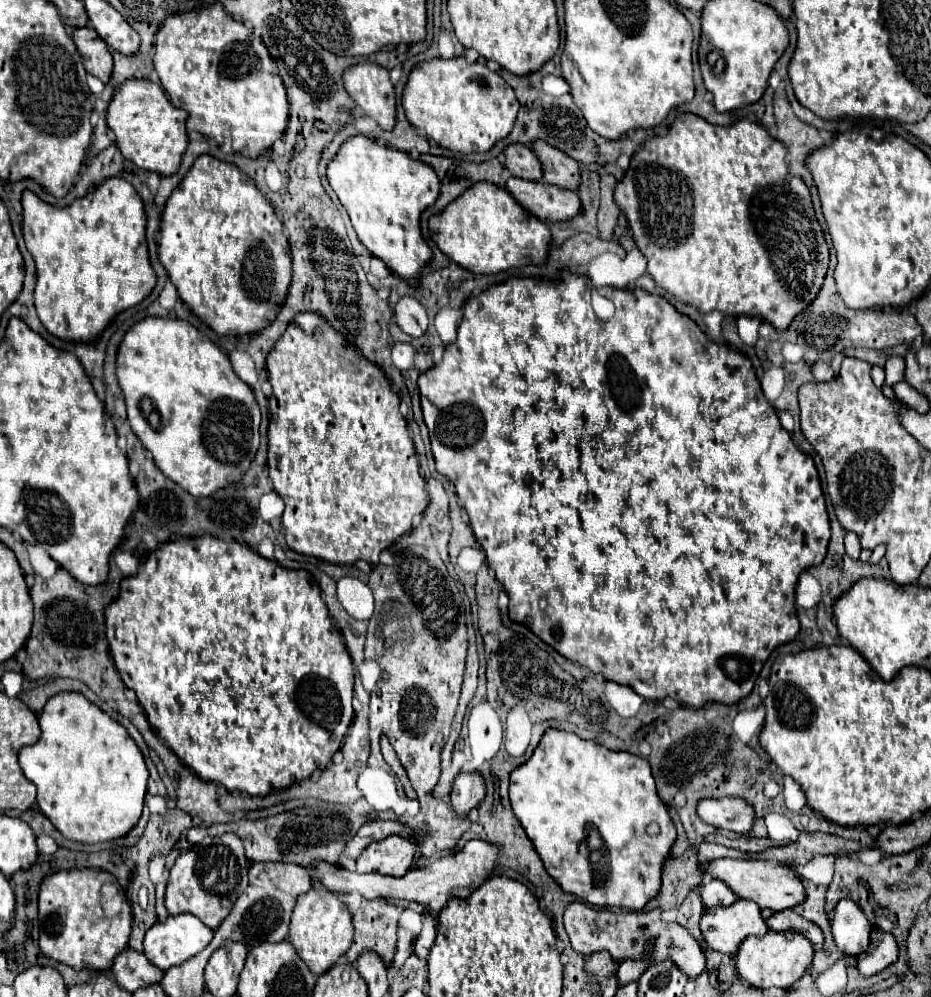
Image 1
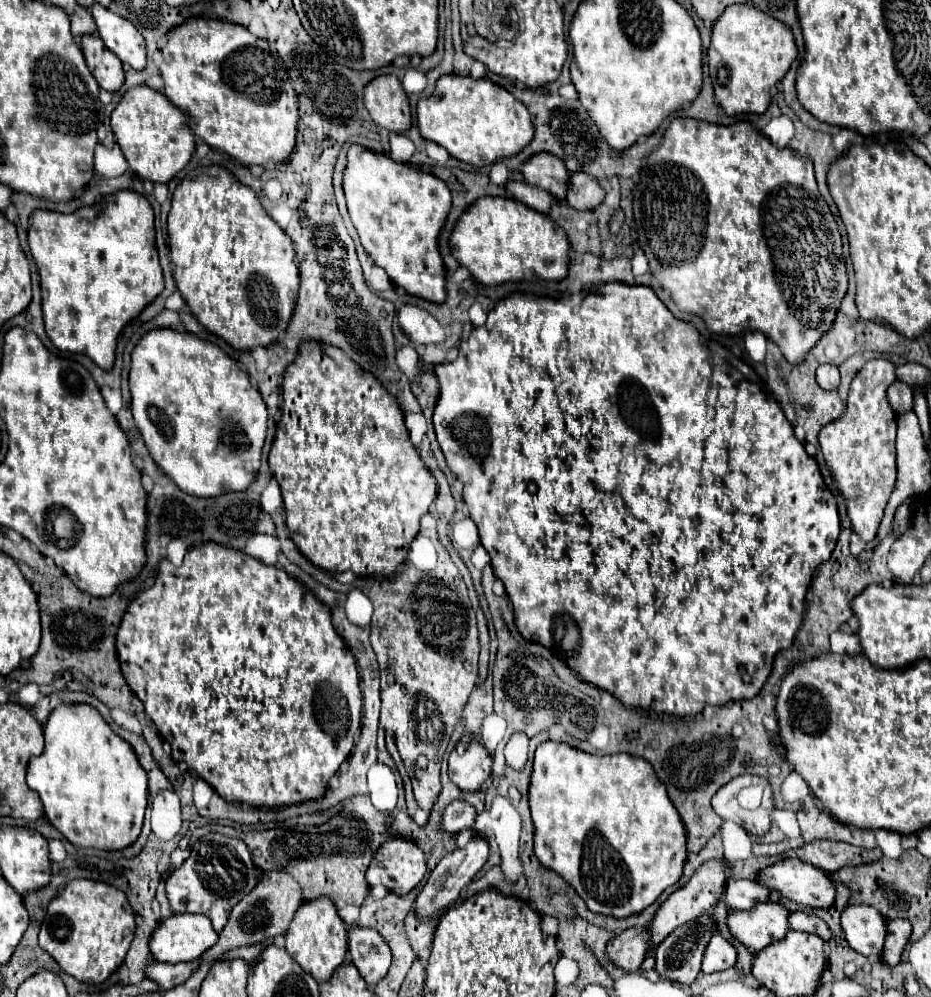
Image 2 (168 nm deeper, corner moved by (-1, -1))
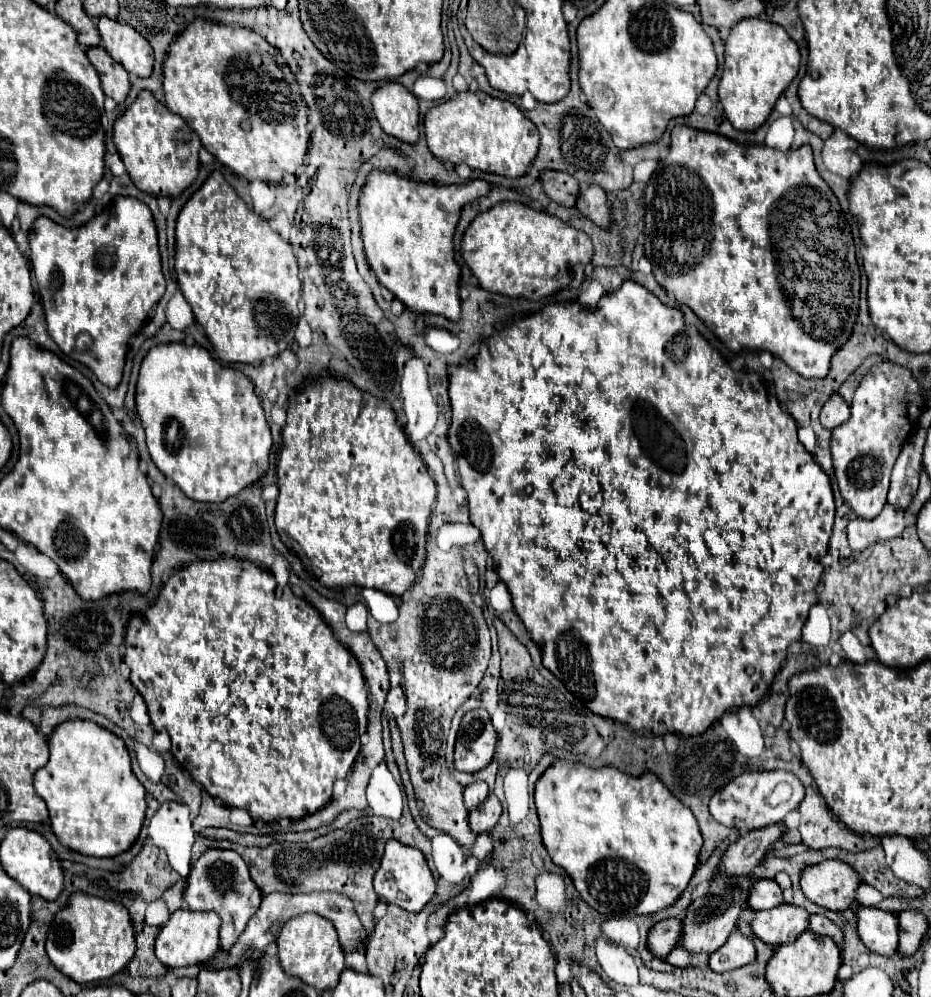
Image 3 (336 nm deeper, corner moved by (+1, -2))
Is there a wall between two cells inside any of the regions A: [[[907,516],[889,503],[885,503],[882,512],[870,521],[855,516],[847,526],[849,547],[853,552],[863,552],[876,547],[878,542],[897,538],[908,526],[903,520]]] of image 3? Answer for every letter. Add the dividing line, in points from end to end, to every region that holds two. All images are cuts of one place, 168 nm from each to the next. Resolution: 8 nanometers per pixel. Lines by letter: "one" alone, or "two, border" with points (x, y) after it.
A: one

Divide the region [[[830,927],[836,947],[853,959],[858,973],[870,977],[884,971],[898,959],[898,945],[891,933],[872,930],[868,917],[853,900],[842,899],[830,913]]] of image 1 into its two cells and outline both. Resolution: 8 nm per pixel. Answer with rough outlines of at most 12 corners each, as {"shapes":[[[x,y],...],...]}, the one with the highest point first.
{"shapes":[[[842,899],[829,914],[836,947],[866,952],[872,927],[858,904]],[[872,930],[866,952],[853,964],[870,977],[899,957],[891,933]]]}

